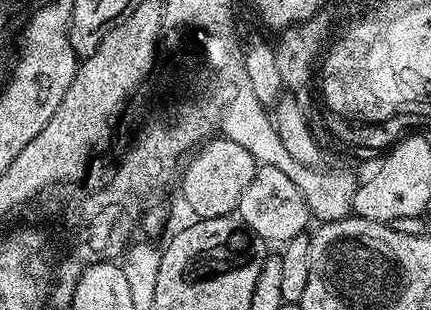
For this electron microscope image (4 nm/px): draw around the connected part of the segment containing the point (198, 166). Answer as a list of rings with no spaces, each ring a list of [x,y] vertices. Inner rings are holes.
[[[216,135],[213,141],[206,142],[200,150],[197,148],[188,158],[188,166],[183,166],[182,176],[178,181],[179,196],[184,197],[186,203],[194,207],[194,211],[198,211],[200,218],[235,214],[242,199],[242,191],[250,187],[250,179],[254,179],[258,168],[250,151],[238,147],[238,143],[223,135]]]

